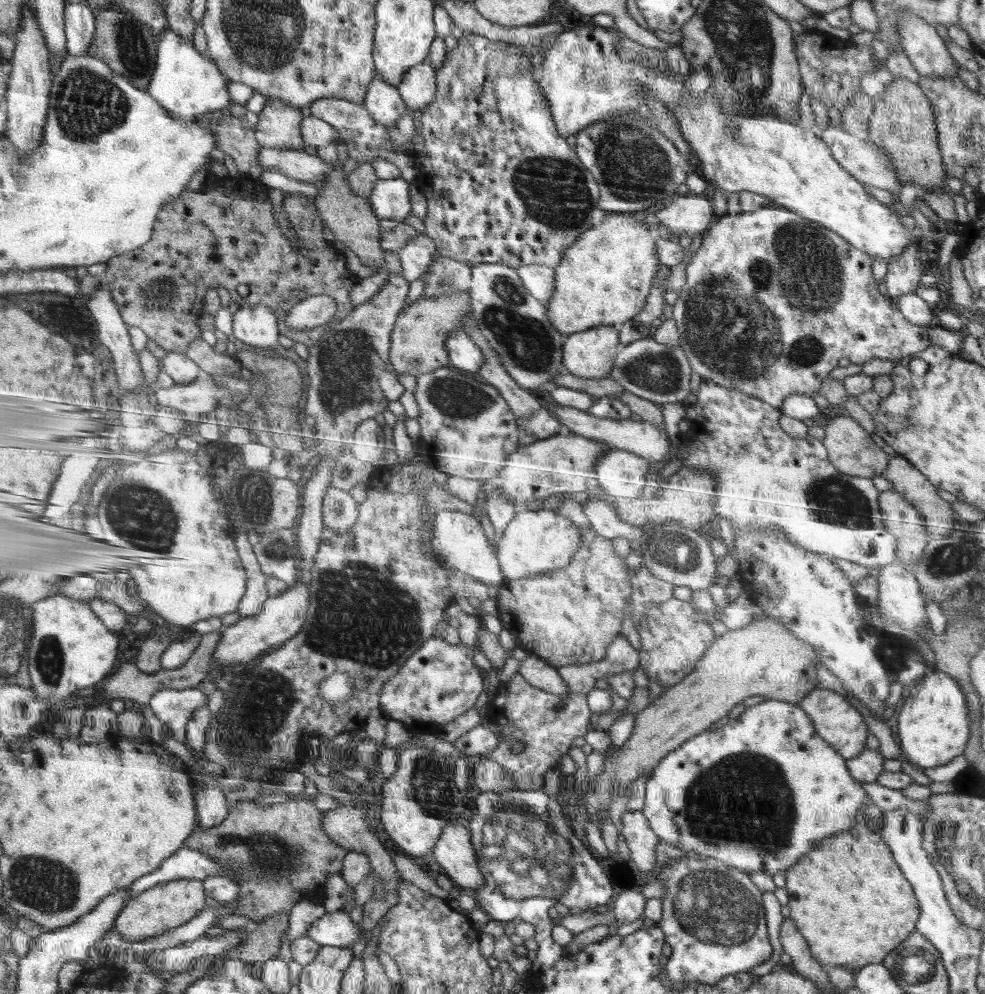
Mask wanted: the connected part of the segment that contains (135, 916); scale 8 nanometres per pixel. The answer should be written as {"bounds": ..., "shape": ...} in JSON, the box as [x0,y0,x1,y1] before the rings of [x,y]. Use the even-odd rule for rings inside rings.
{"bounds":[113,879,206,943],"shape":[[[178,879],[153,886],[124,905],[113,928],[126,943],[140,943],[161,936],[172,928],[180,927],[181,924],[194,919],[206,908],[204,891],[202,882],[196,879]]]}

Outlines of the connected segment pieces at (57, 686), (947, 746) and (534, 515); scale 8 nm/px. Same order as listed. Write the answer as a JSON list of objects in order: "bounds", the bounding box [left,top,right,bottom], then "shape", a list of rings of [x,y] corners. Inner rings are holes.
[{"bounds":[26,594,118,700],"shape":[[[58,594],[34,603],[31,609],[34,612],[34,635],[31,638],[31,646],[26,647],[27,664],[32,681],[31,689],[38,698],[52,696],[55,700],[64,700],[72,692],[88,688],[106,678],[106,674],[116,662],[118,634],[112,634],[112,630],[95,615],[88,603],[82,604],[78,600]]]},{"bounds":[898,668,969,770],"shape":[[[933,668],[917,682],[911,684],[910,695],[904,702],[898,716],[898,740],[903,756],[914,766],[923,770],[946,765],[952,759],[962,756],[969,741],[969,718],[966,699],[959,684],[944,672]]]},{"bounds":[496,508,580,579],"shape":[[[519,508],[507,530],[498,539],[496,558],[505,579],[524,579],[536,575],[548,574],[550,571],[563,570],[571,563],[572,556],[580,546],[580,530],[568,518],[559,514],[558,508],[527,510]]]}]

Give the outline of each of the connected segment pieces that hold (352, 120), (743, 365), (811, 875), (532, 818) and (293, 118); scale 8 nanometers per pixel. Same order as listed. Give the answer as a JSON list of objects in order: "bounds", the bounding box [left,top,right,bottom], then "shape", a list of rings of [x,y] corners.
[{"bounds":[309,97,419,182],"shape":[[[332,97],[330,99],[315,100],[315,103],[310,105],[309,108],[311,115],[324,120],[324,122],[338,131],[339,141],[346,146],[350,159],[355,160],[359,165],[372,163],[375,159],[389,160],[400,169],[401,177],[404,180],[415,182],[416,176],[419,175],[415,156],[395,155],[395,152],[391,151],[390,130],[385,125],[379,124],[378,121],[374,120],[362,103]]]},{"bounds":[672,204,932,408],"shape":[[[770,204],[754,212],[742,211],[735,215],[727,214],[716,218],[702,235],[702,245],[686,267],[686,283],[678,293],[678,299],[672,308],[672,318],[679,332],[679,344],[687,356],[691,369],[702,379],[754,396],[766,404],[779,408],[787,396],[796,393],[811,395],[816,392],[823,380],[828,377],[828,373],[838,367],[840,358],[848,358],[852,363],[862,364],[872,359],[896,361],[922,352],[930,345],[929,330],[932,326],[930,324],[918,326],[911,323],[898,310],[894,298],[888,299],[878,291],[878,284],[871,271],[873,262],[872,257],[846,242],[837,232],[830,231],[820,223],[805,219],[780,205]]]},{"bounds":[787,826,919,974],"shape":[[[856,826],[822,839],[798,864],[787,868],[789,917],[806,938],[812,958],[823,967],[841,966],[856,974],[869,963],[881,964],[886,952],[911,936],[919,902],[898,868],[879,833]]]},{"bounds":[469,789,614,973],"shape":[[[518,789],[478,791],[476,797],[477,808],[469,814],[469,827],[472,836],[476,836],[477,846],[480,847],[479,864],[486,877],[486,883],[473,890],[477,904],[484,908],[490,919],[508,922],[514,918],[522,918],[523,922],[533,924],[536,930],[534,939],[539,950],[538,957],[531,964],[530,973],[546,972],[565,955],[565,951],[559,950],[552,940],[554,924],[548,910],[559,901],[573,911],[598,909],[608,904],[614,896],[611,879],[595,855],[576,837],[569,816],[564,814],[564,800],[560,799],[560,796],[546,795],[542,789]]]},{"bounds":[255,97,306,149],"shape":[[[269,97],[266,105],[258,112],[258,124],[255,137],[264,148],[302,149],[306,146],[302,140],[302,112],[285,104],[279,98]]]}]

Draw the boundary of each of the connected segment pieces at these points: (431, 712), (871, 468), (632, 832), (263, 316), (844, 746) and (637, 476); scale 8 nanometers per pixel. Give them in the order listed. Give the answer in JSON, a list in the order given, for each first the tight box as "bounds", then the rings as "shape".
[{"bounds":[379,637,484,732],"shape":[[[440,637],[428,639],[399,668],[398,674],[387,680],[386,685],[382,688],[382,694],[379,696],[380,707],[389,714],[391,719],[405,723],[414,732],[437,732],[447,722],[452,722],[452,720],[470,710],[484,690],[482,670],[474,668],[472,656],[474,656],[474,646],[462,644],[450,646],[449,643],[446,644],[444,640],[440,640]]]},{"bounds":[822,411,890,479],"shape":[[[839,411],[836,418],[823,427],[825,437],[822,444],[826,448],[830,464],[843,474],[872,479],[881,477],[888,467],[890,457],[884,453],[871,439],[868,433],[855,419]]]},{"bounds":[622,811,660,872],"shape":[[[626,811],[622,816],[624,840],[630,849],[630,863],[642,872],[650,872],[658,867],[655,848],[660,844],[656,833],[648,826],[642,811]]]},{"bounds":[232,304,283,348],"shape":[[[259,304],[254,306],[242,305],[233,314],[233,335],[232,340],[237,343],[245,342],[256,348],[274,348],[278,344],[278,332],[283,330],[278,330],[279,326],[276,326],[276,317],[273,308],[269,306]]]},{"bounds":[797,688,869,759],"shape":[[[814,688],[797,705],[811,718],[818,736],[835,748],[840,756],[851,759],[867,748],[865,742],[869,736],[868,726],[864,716],[850,704],[848,698],[836,691]]]},{"bounds":[594,450,652,498],"shape":[[[610,450],[596,462],[594,487],[609,496],[638,498],[647,484],[646,472],[652,471],[652,466],[638,454]]]}]

